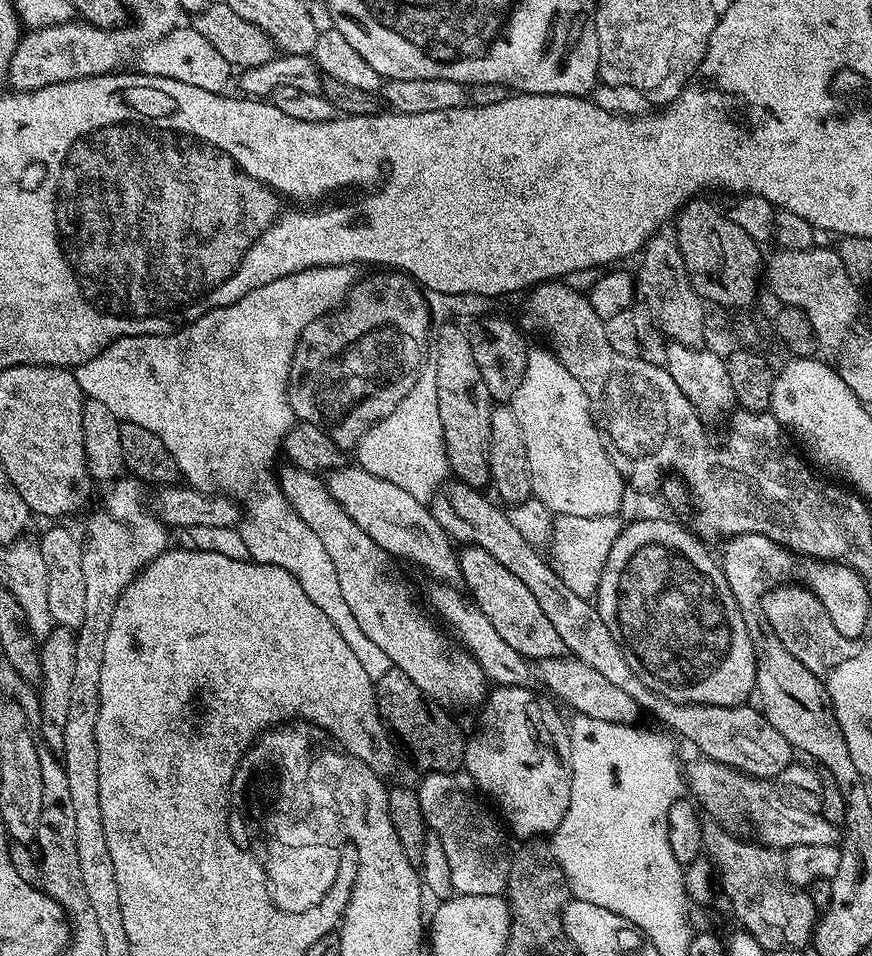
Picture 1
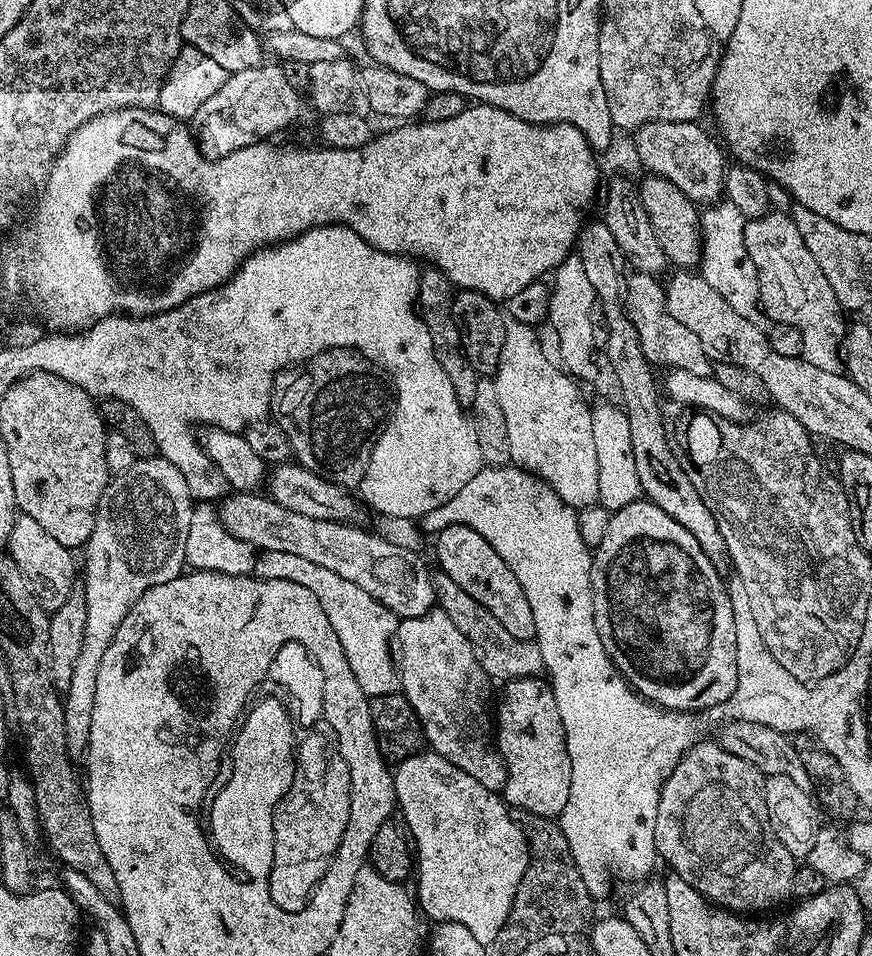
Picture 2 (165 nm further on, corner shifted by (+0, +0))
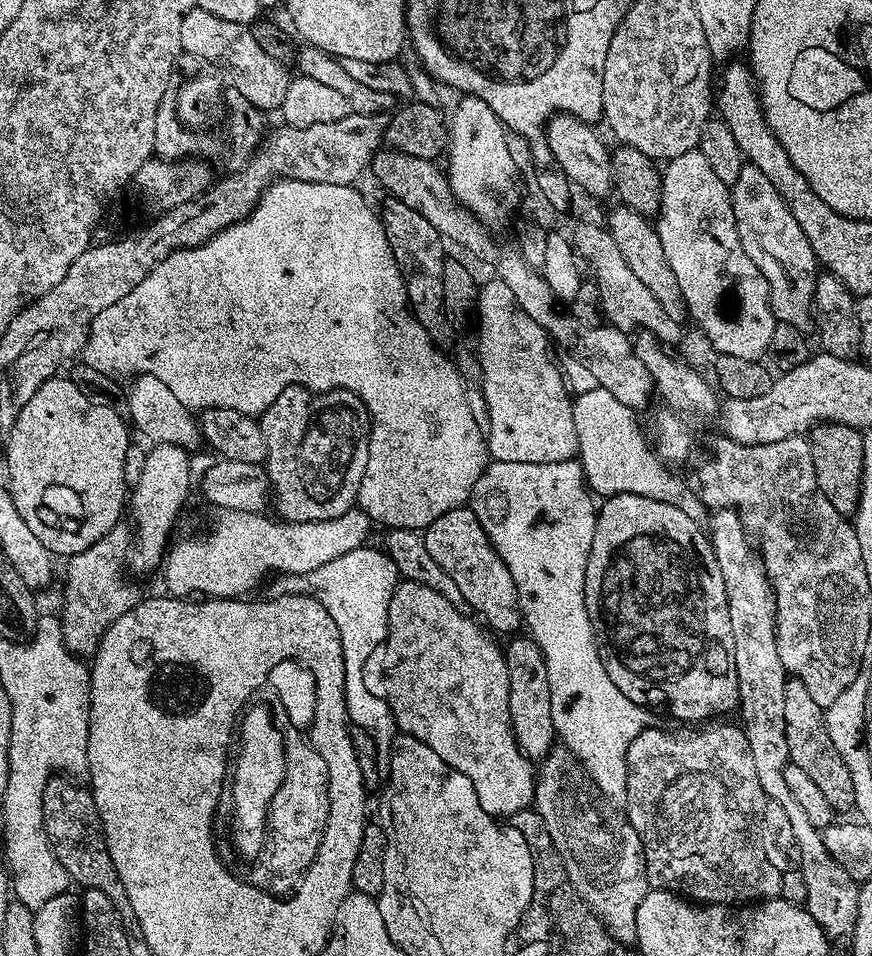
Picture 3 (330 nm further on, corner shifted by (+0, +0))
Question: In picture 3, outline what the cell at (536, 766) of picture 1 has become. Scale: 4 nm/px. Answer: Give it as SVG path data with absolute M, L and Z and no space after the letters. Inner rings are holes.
M516 634L509 640L512 641L508 645L505 643L502 651L508 677L510 678L510 718L512 719L514 738L529 760L539 762L547 756L549 750L554 746L554 741L557 739L554 722L550 714L550 678L546 674L546 658L542 654L538 642L534 642L531 635Z

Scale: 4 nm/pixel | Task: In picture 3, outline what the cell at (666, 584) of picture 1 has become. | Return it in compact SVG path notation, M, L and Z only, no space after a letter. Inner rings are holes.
M618 493L614 496L607 497L605 504L600 511L595 513L595 526L593 545L590 546L589 558L586 562L586 582L584 583L584 601L586 602L586 610L588 617L592 623L592 629L596 635L596 645L600 651L600 657L604 663L606 674L610 674L610 682L614 682L614 686L618 686L618 690L622 690L622 694L626 694L626 698L630 698L630 702L638 702L638 706L660 712L669 712L676 720L704 720L700 722L708 722L713 718L720 718L723 712L728 712L737 707L740 698L740 687L738 686L738 674L736 673L736 663L734 662L734 630L730 630L730 610L728 609L728 599L726 598L726 586L722 582L722 570L718 570L718 558L714 558L714 550L712 549L711 539L706 535L705 529L696 525L682 514L675 506L668 506L664 502L654 501L652 498L639 497L638 494Z

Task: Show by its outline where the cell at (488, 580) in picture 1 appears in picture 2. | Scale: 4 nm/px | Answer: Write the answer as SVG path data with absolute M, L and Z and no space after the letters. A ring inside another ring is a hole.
M448 524L446 530L436 533L434 543L439 571L450 574L450 578L454 578L454 582L474 598L474 602L482 602L482 606L486 606L486 610L490 610L490 614L494 614L494 618L498 618L514 638L530 640L535 637L534 614L530 614L530 602L526 602L518 578L514 578L514 570L498 558L498 550L494 550L478 530L470 530L470 526L465 524Z

